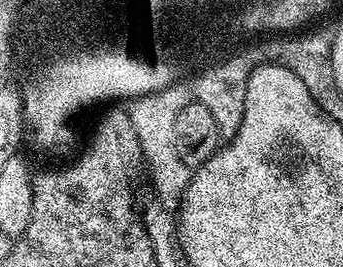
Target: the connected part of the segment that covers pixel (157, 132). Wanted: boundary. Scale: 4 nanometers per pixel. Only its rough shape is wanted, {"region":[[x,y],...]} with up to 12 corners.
{"region":[[183,77],[132,100],[129,118],[158,204],[175,211],[192,168],[177,121],[192,101]]}

